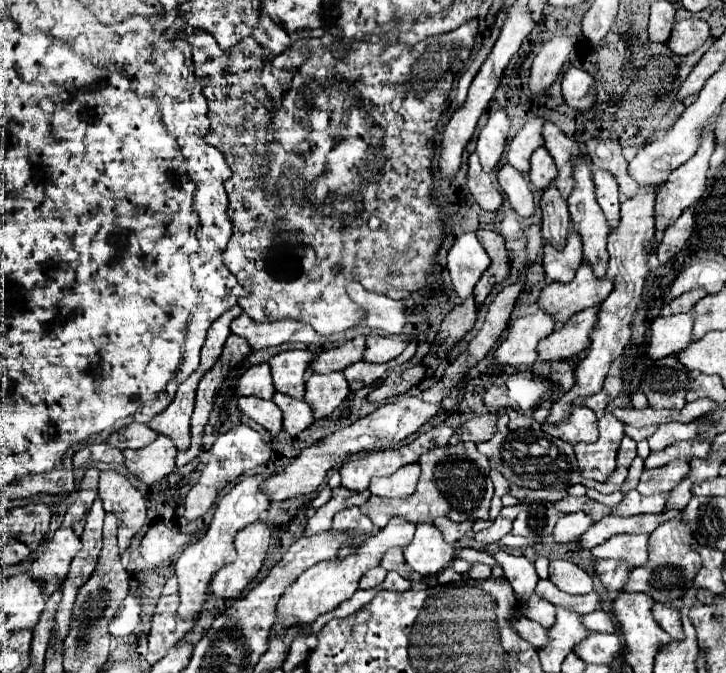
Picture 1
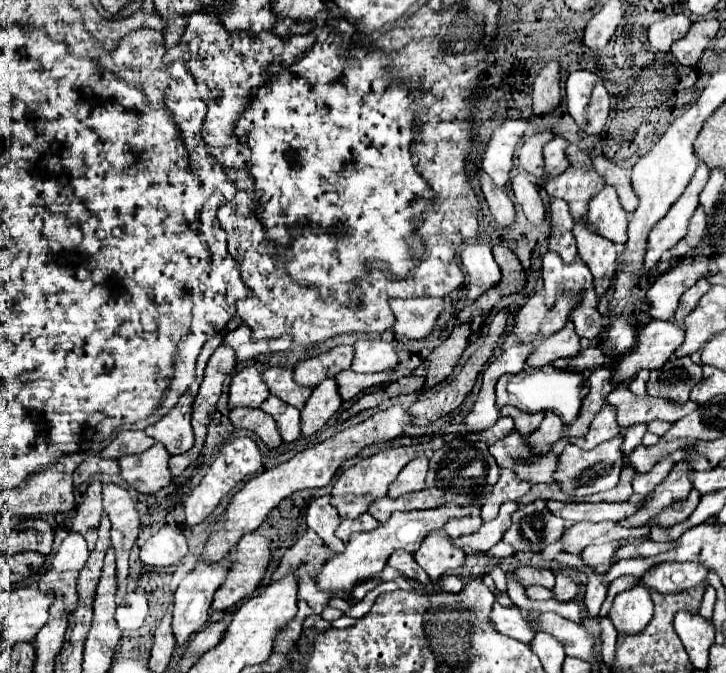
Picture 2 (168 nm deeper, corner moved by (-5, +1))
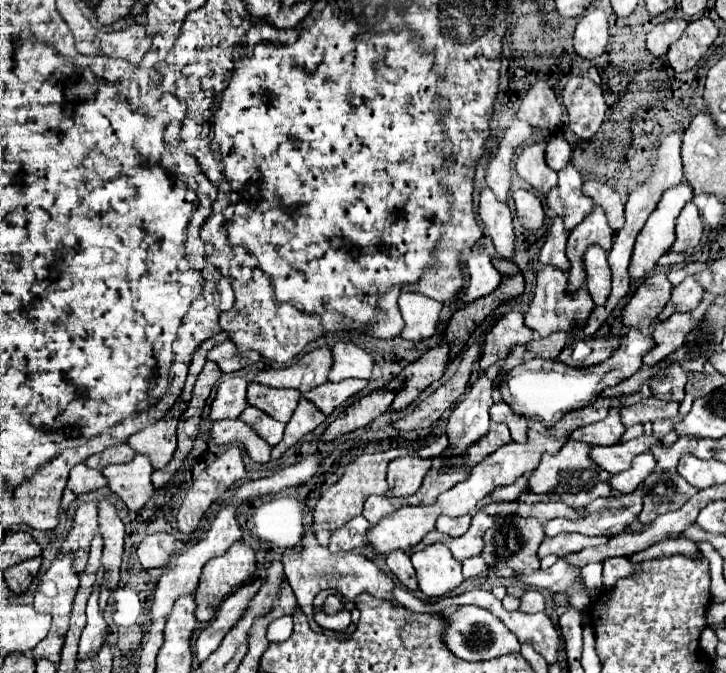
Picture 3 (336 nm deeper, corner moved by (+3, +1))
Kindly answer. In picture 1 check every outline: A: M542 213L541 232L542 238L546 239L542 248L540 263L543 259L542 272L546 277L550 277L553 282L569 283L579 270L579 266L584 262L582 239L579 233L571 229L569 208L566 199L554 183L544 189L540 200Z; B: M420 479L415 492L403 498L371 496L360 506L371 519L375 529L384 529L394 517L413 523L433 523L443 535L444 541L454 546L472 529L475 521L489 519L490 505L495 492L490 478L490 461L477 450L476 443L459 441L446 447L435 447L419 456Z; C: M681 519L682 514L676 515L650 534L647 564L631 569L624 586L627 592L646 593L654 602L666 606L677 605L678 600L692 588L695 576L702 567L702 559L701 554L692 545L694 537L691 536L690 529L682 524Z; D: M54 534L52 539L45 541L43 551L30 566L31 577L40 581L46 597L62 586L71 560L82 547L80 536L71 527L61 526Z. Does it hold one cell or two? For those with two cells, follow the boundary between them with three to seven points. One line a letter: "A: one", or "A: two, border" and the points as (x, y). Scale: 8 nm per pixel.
A: two, border (571, 229), (568, 232), (566, 243), (560, 249), (555, 248), (550, 243), (546, 243)
B: two, border (474, 521), (469, 519), (455, 521), (447, 516), (438, 516), (433, 522)
C: one
D: one

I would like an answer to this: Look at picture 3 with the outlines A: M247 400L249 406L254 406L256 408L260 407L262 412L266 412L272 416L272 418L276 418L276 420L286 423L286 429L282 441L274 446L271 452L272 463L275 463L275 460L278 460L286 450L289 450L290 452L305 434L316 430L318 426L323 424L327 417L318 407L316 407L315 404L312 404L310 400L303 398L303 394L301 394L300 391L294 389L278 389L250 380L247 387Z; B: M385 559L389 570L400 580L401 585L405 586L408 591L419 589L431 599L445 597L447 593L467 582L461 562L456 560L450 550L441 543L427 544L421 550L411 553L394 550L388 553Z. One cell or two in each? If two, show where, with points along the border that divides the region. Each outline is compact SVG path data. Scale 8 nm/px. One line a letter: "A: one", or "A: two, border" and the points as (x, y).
A: two, border (302, 396), (297, 401), (297, 406), (287, 423)
B: two, border (410, 553), (409, 557), (415, 570), (418, 588)

